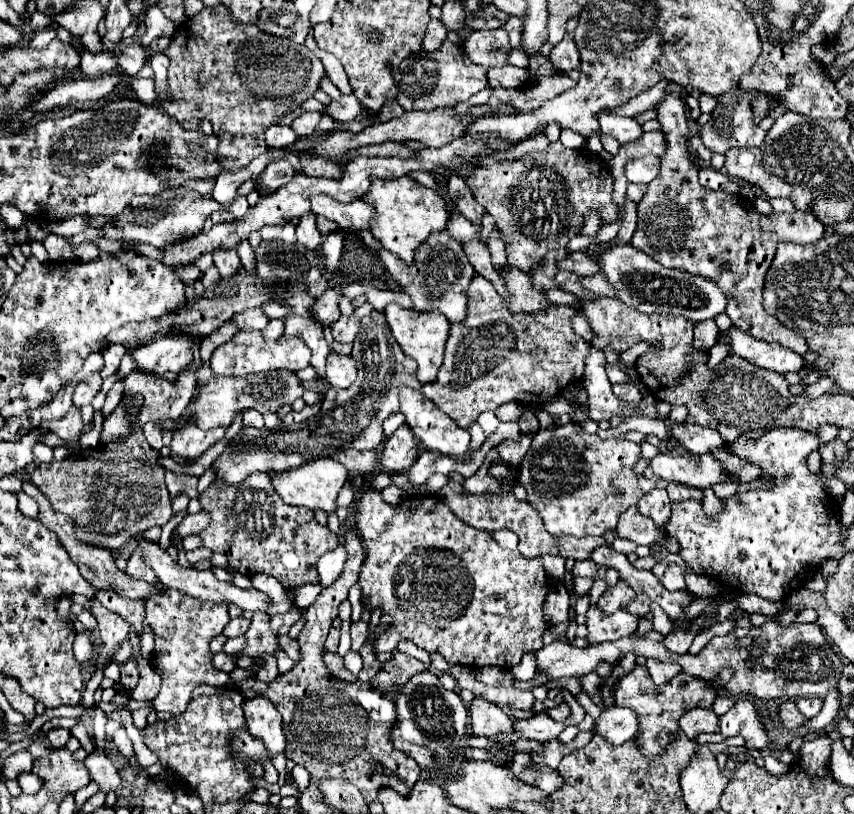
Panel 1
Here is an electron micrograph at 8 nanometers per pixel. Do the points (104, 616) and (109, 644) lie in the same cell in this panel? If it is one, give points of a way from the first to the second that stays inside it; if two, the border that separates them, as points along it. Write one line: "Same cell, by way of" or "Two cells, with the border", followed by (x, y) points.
Same cell, by way of (109, 630)

